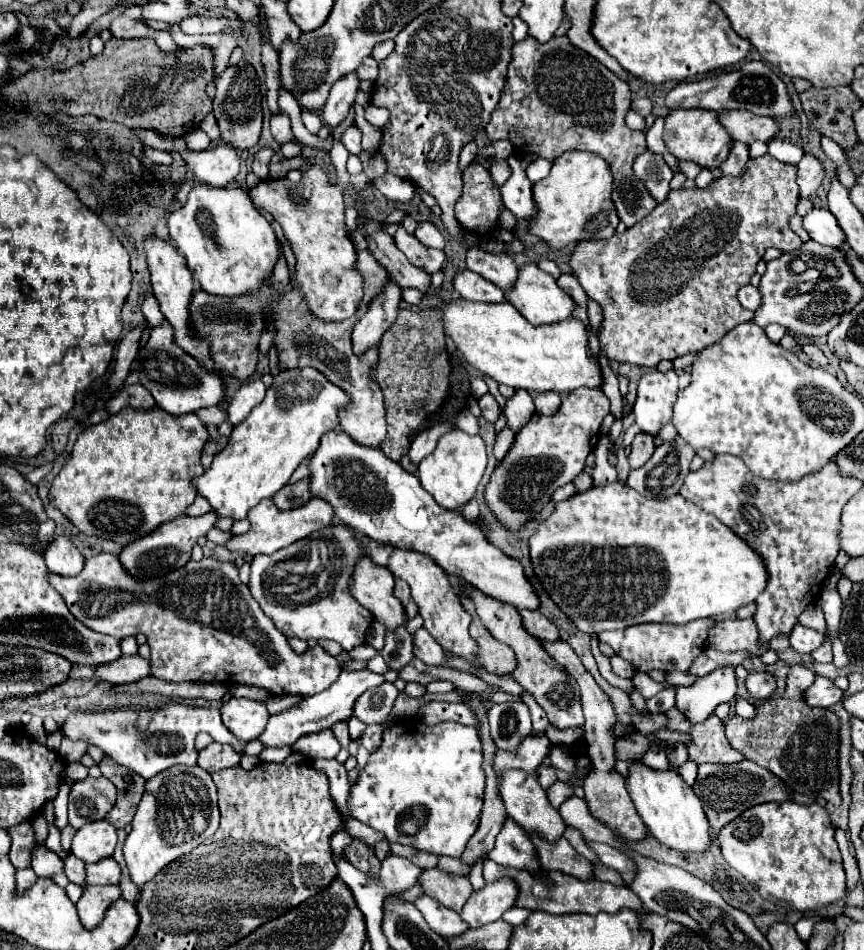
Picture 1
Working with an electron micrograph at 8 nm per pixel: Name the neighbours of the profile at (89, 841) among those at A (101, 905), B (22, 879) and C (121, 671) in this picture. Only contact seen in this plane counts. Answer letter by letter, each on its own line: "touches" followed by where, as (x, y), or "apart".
A: apart
B: apart
C: apart

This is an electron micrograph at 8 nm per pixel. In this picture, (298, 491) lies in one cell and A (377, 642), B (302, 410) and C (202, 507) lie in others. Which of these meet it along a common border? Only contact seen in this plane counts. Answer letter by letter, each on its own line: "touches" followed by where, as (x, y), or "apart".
A: apart
B: touches (279, 490)
C: apart

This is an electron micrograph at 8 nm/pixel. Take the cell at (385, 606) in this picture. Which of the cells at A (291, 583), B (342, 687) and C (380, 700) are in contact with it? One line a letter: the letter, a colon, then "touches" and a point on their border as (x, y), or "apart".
A: touches (353, 595)
B: apart
C: apart

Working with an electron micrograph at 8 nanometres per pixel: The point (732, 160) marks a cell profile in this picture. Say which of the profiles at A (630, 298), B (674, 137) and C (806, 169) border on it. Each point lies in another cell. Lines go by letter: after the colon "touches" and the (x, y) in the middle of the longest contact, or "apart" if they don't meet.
A: touches (738, 174)
B: touches (727, 154)
C: apart

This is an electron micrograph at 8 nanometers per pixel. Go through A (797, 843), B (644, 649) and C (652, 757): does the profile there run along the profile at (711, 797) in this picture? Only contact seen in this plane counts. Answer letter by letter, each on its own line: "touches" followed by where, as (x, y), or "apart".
A: touches (749, 808)
B: apart
C: apart

